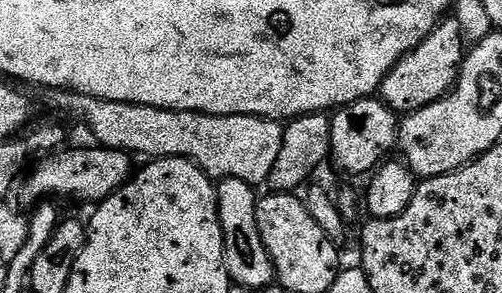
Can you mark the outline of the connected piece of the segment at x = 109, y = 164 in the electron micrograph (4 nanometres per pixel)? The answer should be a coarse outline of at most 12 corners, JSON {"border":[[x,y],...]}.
{"border":[[62,148],[22,194],[103,202],[132,177],[123,150]]}

